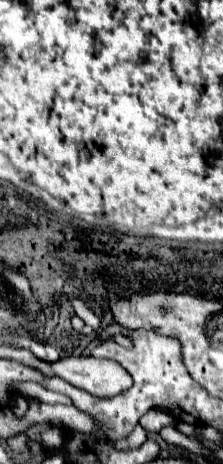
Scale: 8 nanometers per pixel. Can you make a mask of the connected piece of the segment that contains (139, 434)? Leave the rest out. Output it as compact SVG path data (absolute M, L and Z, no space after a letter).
M138 424L138 426L134 428L134 432L130 434L128 442L118 442L118 446L120 446L120 448L136 448L136 446L140 446L144 440L146 440L146 430Z

